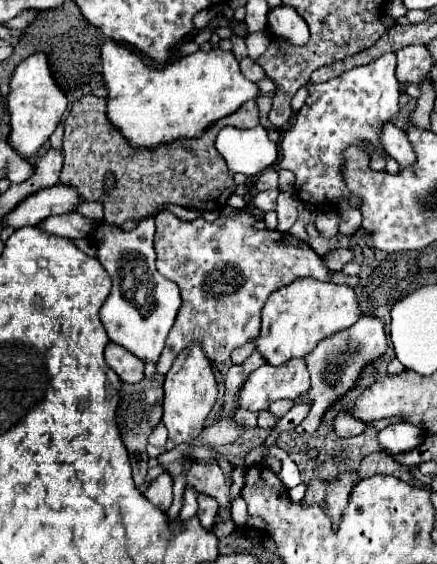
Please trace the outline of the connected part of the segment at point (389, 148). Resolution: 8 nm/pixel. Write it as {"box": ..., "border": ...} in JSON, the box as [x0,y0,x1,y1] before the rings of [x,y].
{"box":[380,122,416,166],"border":[[[386,122],[380,128],[380,144],[400,166],[410,166],[416,160],[406,134],[392,122]]]}

